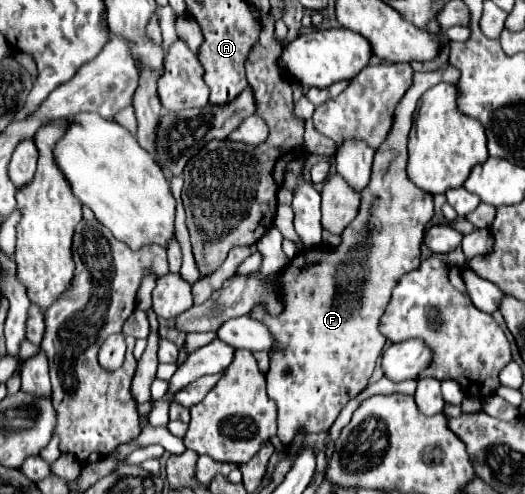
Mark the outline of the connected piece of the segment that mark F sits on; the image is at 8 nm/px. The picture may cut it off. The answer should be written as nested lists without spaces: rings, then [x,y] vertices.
[[[447,64],[445,68],[439,68],[439,70],[435,70],[435,72],[415,72],[415,74],[413,74],[413,86],[405,92],[405,96],[401,98],[399,106],[395,108],[395,122],[393,122],[393,128],[391,128],[387,140],[385,140],[385,142],[377,148],[377,152],[375,152],[373,170],[371,170],[371,182],[369,182],[367,190],[363,190],[363,194],[361,194],[359,214],[357,214],[355,220],[343,230],[343,234],[341,234],[341,244],[339,244],[339,246],[333,246],[333,248],[317,246],[315,250],[303,250],[301,256],[295,256],[295,258],[283,268],[283,272],[279,272],[279,276],[275,278],[275,294],[279,294],[279,298],[283,298],[283,314],[279,314],[277,318],[271,318],[271,316],[267,314],[267,306],[259,306],[259,310],[251,310],[251,314],[247,314],[249,318],[255,318],[257,322],[263,322],[263,324],[269,328],[269,332],[271,332],[271,336],[273,336],[273,340],[275,340],[275,348],[269,352],[267,394],[275,400],[275,404],[277,404],[277,408],[279,408],[279,432],[277,432],[277,434],[279,434],[279,438],[281,438],[283,444],[289,444],[289,442],[295,438],[295,434],[299,434],[299,430],[307,430],[309,436],[311,436],[311,434],[319,434],[319,432],[327,432],[327,430],[331,428],[331,424],[335,422],[335,418],[339,416],[339,412],[347,406],[347,402],[353,400],[359,392],[365,390],[365,386],[367,386],[367,382],[369,382],[369,378],[371,378],[371,374],[373,374],[373,370],[375,370],[377,358],[379,358],[379,354],[381,354],[381,350],[383,350],[383,346],[385,346],[385,340],[387,340],[387,338],[379,332],[379,318],[383,316],[383,312],[385,312],[385,308],[387,308],[387,304],[389,304],[391,292],[393,292],[393,288],[397,286],[399,278],[401,278],[403,274],[407,274],[407,272],[411,272],[411,270],[415,270],[415,268],[419,266],[423,232],[425,232],[425,228],[427,228],[427,222],[429,222],[431,216],[433,216],[433,194],[419,190],[419,188],[407,178],[407,172],[405,172],[405,166],[407,166],[407,134],[409,134],[409,130],[411,130],[413,112],[415,112],[415,108],[417,108],[417,102],[419,102],[421,94],[423,94],[425,90],[433,88],[435,84],[443,82],[443,80],[445,80],[445,82],[451,82],[451,80],[447,80],[449,74],[455,74],[455,68],[453,68],[451,64]]]

